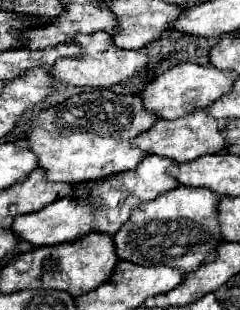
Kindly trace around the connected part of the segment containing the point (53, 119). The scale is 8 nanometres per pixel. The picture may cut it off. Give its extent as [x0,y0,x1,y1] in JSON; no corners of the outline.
[28,88,158,184]

